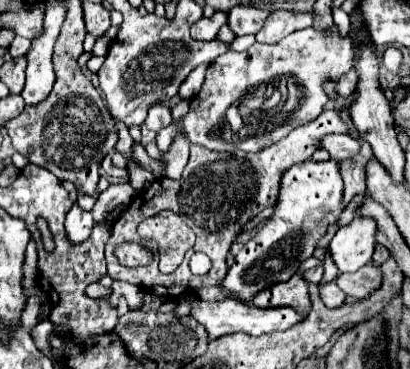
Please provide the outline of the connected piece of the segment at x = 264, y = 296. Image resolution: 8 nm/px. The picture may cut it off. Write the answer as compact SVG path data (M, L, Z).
M294 274L288 282L278 282L278 286L268 286L268 290L260 290L252 302L244 302L246 306L292 306L294 310L304 310L304 316L310 314L312 302L302 280L302 274Z

